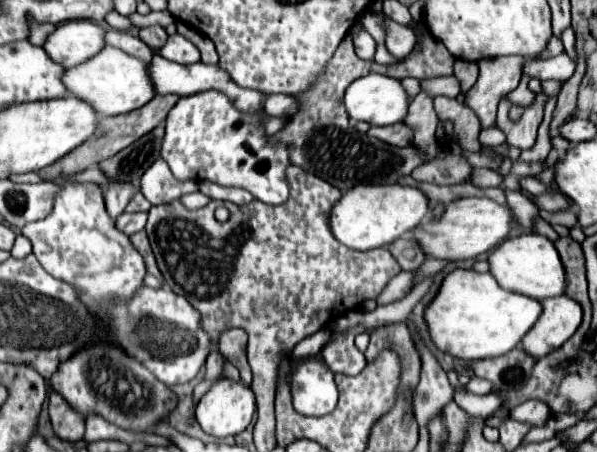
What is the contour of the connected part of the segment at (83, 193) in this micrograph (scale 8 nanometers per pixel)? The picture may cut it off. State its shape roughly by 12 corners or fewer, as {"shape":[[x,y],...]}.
{"shape":[[63,183],[21,231],[97,313],[145,263],[97,183]]}

